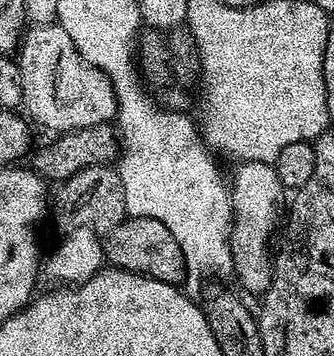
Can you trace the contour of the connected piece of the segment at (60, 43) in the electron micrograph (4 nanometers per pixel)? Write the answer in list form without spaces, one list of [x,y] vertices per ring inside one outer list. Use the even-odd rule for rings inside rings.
[[[57,24],[53,26],[31,25],[21,35],[20,49],[16,54],[16,63],[19,70],[18,82],[22,89],[22,103],[25,113],[35,123],[47,126],[54,132],[67,132],[94,125],[107,125],[113,123],[118,116],[118,97],[110,78],[100,68],[96,68],[72,44],[72,36],[64,32],[64,28]]]

